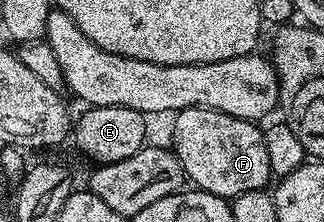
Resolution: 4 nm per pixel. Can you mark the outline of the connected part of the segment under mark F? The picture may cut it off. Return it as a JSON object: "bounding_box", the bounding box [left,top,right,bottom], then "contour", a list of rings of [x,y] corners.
{"bounding_box":[173,107,271,201],"contour":[[[189,107],[177,112],[173,119],[174,156],[197,190],[233,201],[240,193],[261,191],[267,186],[266,182],[271,182],[266,137],[257,122],[203,107]]]}

